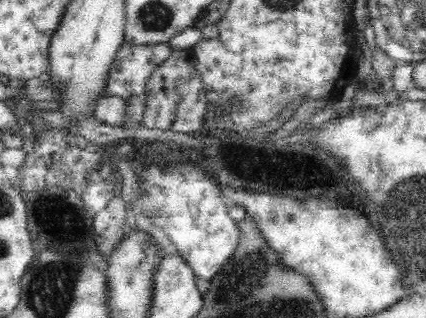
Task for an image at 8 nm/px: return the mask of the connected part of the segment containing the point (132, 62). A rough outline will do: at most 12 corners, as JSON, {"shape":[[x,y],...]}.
{"shape":[[123,42],[101,97],[143,96],[168,43]]}

